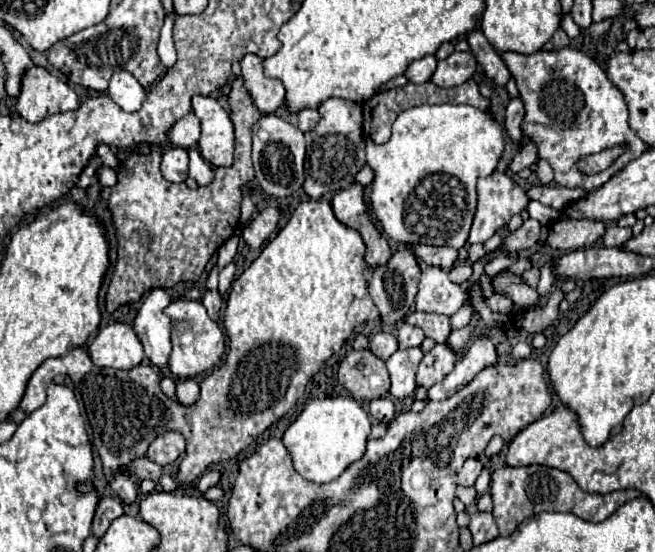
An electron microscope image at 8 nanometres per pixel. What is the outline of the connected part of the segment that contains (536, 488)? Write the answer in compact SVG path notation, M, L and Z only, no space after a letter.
M501 466L491 474L491 496L493 496L493 518L499 526L501 536L511 536L515 528L529 516L539 512L571 512L587 522L603 522L609 518L619 506L627 502L625 490L617 490L611 494L589 494L583 492L571 474L549 468L549 466Z

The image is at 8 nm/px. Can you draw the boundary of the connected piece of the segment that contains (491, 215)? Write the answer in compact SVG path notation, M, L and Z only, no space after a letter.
M493 172L487 178L479 178L477 196L479 204L469 234L469 244L483 244L499 228L503 228L511 216L527 210L529 204L525 190L503 172Z

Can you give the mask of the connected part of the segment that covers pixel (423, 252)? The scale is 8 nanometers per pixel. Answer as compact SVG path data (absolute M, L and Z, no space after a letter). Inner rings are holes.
M415 244L413 252L419 260L427 262L429 266L439 268L451 268L457 260L457 250L451 246L427 246L427 244Z

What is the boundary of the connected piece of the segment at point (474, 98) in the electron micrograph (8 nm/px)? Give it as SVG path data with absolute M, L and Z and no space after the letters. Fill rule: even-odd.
M473 80L453 88L453 98L455 98L457 104L471 104L471 106L483 108L483 110L487 110L487 106L489 106L489 100L479 94L479 88Z

